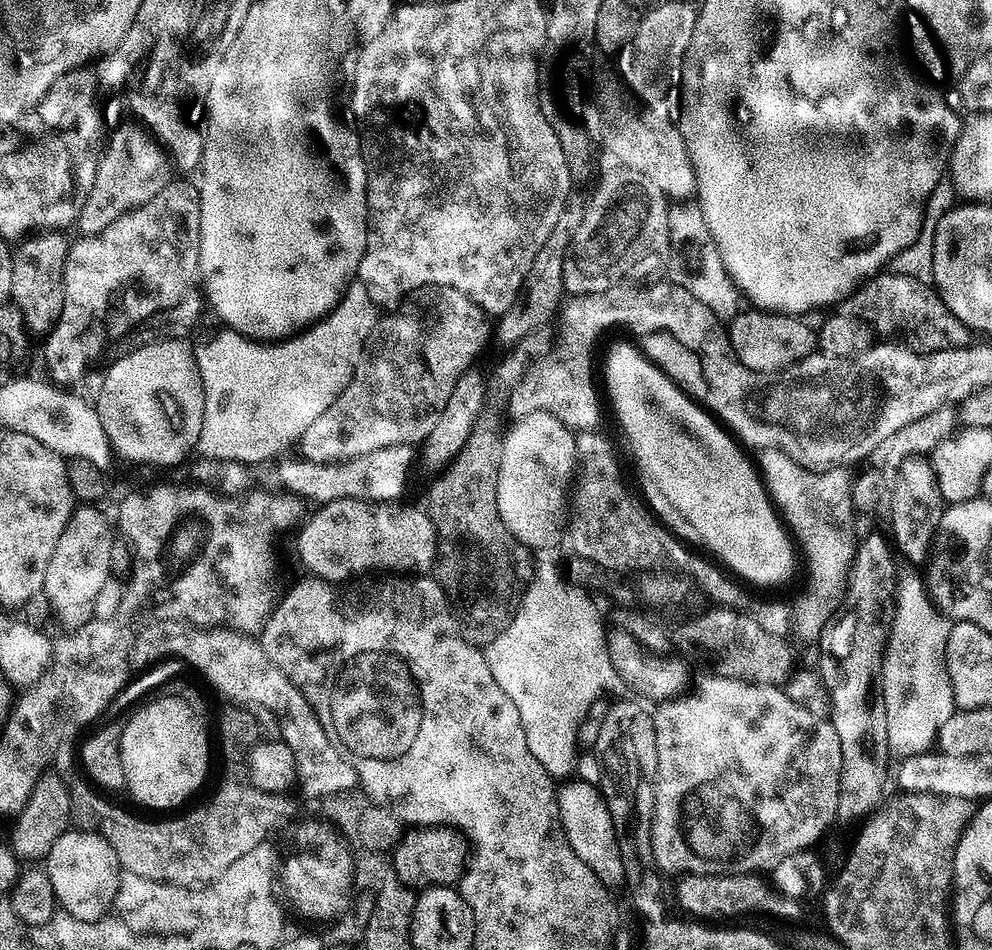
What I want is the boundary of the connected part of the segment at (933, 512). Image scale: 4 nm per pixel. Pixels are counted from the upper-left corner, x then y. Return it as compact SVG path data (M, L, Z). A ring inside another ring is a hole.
M923 455L911 456L904 460L898 469L898 475L900 477L892 484L892 532L890 531L890 536L894 541L895 551L901 557L904 555L909 565L919 566L918 564L924 559L925 561L929 559L933 551L934 541L940 531L940 519L946 505L936 485L936 475L931 463Z

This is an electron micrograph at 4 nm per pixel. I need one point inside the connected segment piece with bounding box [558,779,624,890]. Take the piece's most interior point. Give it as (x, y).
(587, 823)

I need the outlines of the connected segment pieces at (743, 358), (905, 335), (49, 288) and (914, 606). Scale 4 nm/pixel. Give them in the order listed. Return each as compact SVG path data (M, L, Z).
M740 310L737 312L736 316L731 320L727 321L726 324L726 339L728 341L728 346L731 352L731 355L734 359L737 360L739 364L742 366L746 366L750 370L754 370L755 372L774 372L781 368L787 367L789 364L796 364L797 361L801 360L804 356L811 356L814 352L814 343L815 343L815 333L813 325L808 325L806 321L799 320L802 319L799 315L796 314L785 314L783 312L765 312L763 310Z
M891 270L867 279L838 304L846 316L863 320L873 333L895 338L912 352L937 352L946 347L962 348L969 343L970 330L941 302L936 289Z
M56 230L35 233L16 246L16 254L10 260L10 300L22 314L25 327L29 331L47 333L61 313L65 258L70 247L63 236L63 233Z
M910 566L901 567L898 572L896 614L880 683L886 702L888 751L896 758L929 751L939 741L942 726L958 710L946 670L946 638L950 638L952 624L936 607L915 572Z

